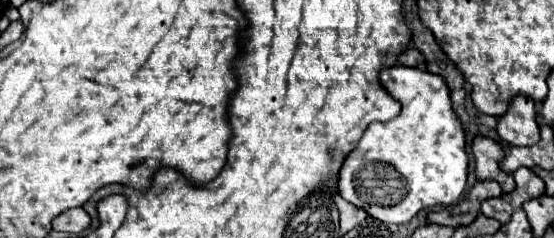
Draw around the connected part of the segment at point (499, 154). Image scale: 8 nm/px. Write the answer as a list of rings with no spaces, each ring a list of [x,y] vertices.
[[[475,137],[471,143],[471,151],[475,157],[475,175],[479,181],[493,179],[501,185],[503,193],[511,193],[515,189],[515,181],[509,173],[501,171],[499,161],[503,159],[503,147],[489,137]]]

